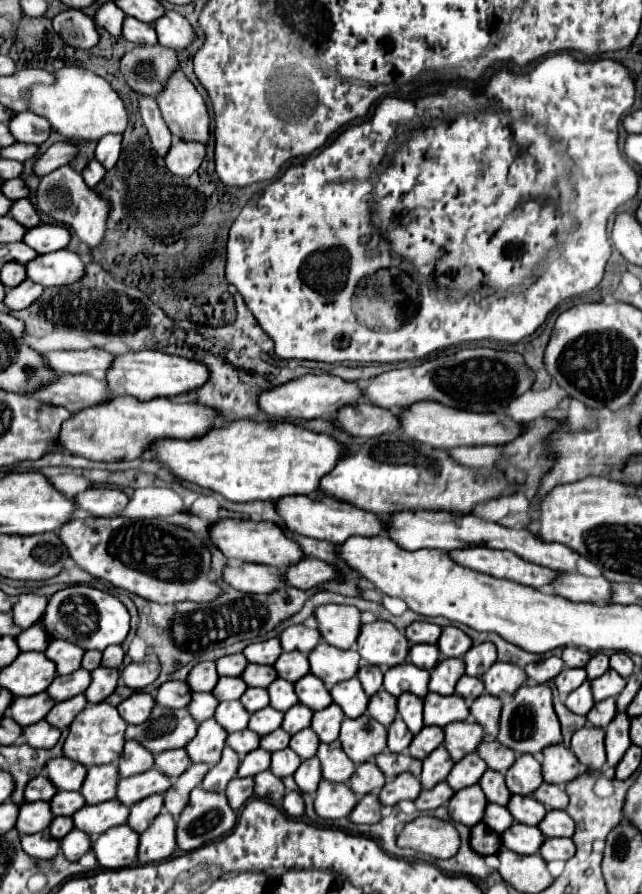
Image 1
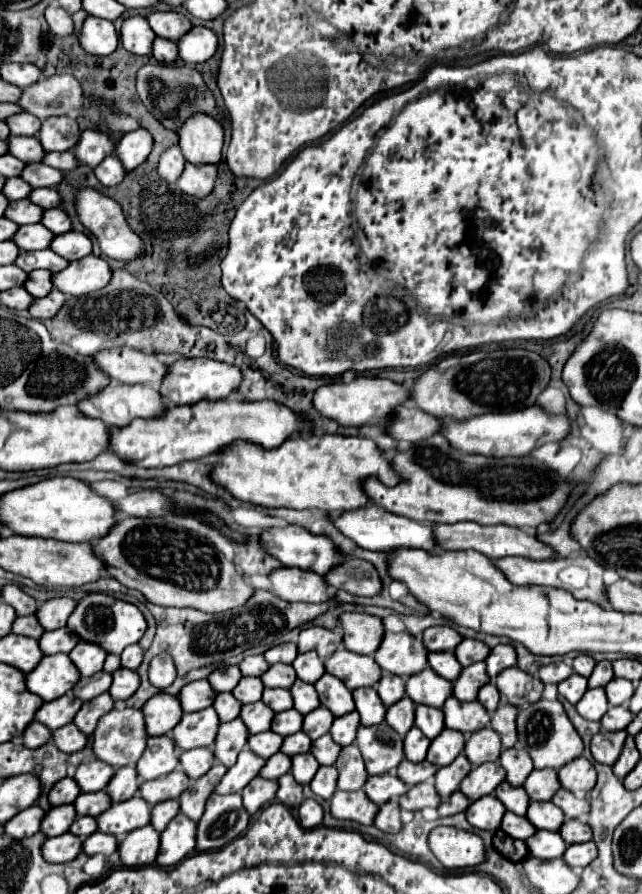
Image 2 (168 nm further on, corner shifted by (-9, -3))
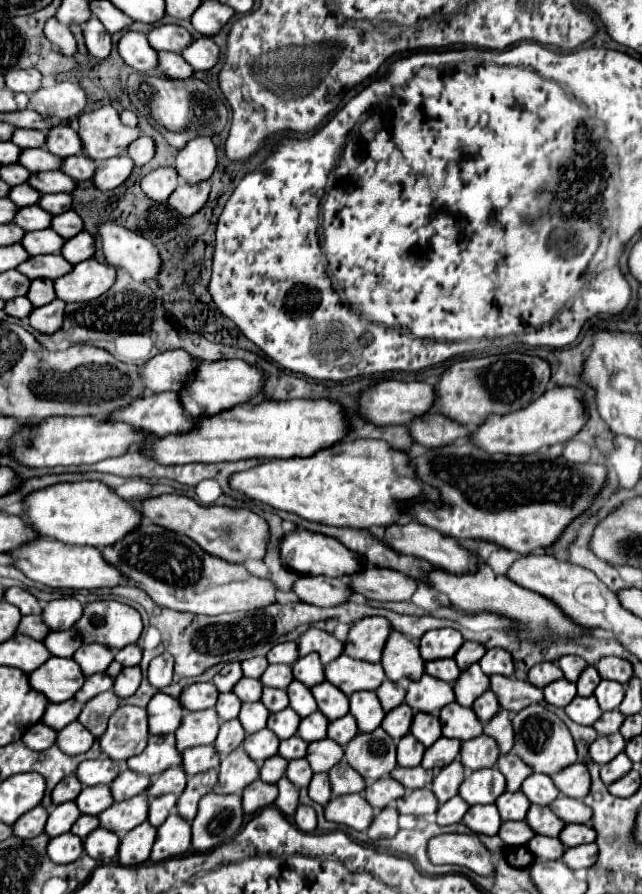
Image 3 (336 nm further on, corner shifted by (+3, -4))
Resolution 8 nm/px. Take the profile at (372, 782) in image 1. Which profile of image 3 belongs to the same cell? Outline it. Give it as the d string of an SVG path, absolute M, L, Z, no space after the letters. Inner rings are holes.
M390 777L378 779L376 783L372 783L364 789L364 797L372 805L374 813L378 813L382 807L390 805L392 801L400 799L402 795L404 795L404 787L398 781L390 779Z

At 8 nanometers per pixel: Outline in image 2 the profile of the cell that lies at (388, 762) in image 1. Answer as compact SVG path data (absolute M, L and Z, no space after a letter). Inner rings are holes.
M404 760L400 766L398 766L398 778L408 786L408 788L412 788L414 784L420 784L420 782L426 782L426 780L430 780L434 774L436 774L436 766L432 766L430 762L418 762L418 764L414 764L414 762L408 762L408 760Z

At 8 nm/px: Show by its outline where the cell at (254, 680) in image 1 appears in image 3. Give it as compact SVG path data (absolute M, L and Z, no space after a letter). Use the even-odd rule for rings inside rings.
M270 665L264 675L260 677L264 687L276 687L276 689L286 689L288 683L292 681L292 667L290 665Z

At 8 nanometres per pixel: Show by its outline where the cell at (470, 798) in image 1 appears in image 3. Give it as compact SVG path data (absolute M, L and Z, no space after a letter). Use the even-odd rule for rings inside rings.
M472 805L466 811L462 821L474 833L484 833L484 835L496 835L500 829L500 823L502 823L502 819L496 811L496 805Z

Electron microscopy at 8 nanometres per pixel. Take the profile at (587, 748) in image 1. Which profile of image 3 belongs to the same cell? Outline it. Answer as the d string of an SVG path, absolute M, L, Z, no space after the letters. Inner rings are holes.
M614 733L614 735L608 735L608 737L598 737L592 745L590 745L590 757L594 763L598 765L604 765L608 763L610 759L614 759L622 749L624 749L626 741L620 733Z

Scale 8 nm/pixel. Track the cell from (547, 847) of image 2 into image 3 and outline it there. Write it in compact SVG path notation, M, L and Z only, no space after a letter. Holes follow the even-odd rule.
M534 835L528 843L526 843L528 851L538 857L538 859L560 859L560 855L564 853L564 845L560 843L558 837L546 837L546 835Z

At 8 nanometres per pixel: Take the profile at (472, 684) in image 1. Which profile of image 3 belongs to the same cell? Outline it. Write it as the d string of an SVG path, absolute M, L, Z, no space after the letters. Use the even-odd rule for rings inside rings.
M484 691L472 705L474 713L478 715L478 719L482 723L486 723L488 719L492 719L492 715L498 711L498 699L496 695L492 695L492 691Z

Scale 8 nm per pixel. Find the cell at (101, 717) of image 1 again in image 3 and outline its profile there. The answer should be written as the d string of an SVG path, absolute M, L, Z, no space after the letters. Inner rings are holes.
M134 705L118 707L108 721L108 729L98 737L98 741L102 755L110 759L126 761L128 757L138 755L144 751L148 741L146 711Z

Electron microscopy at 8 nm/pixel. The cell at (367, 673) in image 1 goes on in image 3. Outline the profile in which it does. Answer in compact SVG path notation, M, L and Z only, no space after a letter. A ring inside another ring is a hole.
M386 679L386 681L376 689L376 695L378 695L380 705L384 707L384 711L392 711L394 707L398 707L398 705L404 701L406 689L402 689L398 683Z

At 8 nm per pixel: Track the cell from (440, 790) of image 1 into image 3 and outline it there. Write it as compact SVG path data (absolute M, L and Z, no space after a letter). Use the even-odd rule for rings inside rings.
M458 795L448 799L446 803L442 803L436 811L436 823L438 825L452 825L452 823L460 823L464 817L464 811L468 811L468 803L464 803L464 799L460 799Z

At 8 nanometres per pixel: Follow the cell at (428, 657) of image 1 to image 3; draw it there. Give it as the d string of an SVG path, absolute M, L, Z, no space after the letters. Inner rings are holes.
M436 659L436 661L426 663L426 673L436 677L436 679L454 683L458 679L458 675L460 675L460 669L458 669L454 659Z

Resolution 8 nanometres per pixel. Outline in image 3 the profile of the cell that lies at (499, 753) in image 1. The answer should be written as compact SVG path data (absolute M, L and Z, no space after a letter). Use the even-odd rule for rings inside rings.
M514 753L500 755L496 767L504 773L504 777L506 777L506 791L510 791L510 793L518 791L522 781L528 775L532 775L532 769L526 763L522 763L522 759L518 755L514 755Z

